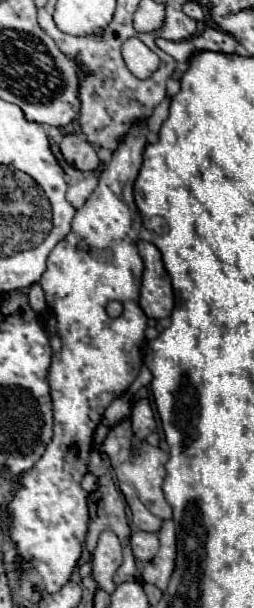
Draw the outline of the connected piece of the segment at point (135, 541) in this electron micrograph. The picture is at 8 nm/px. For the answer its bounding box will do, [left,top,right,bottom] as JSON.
[130,531,160,561]

